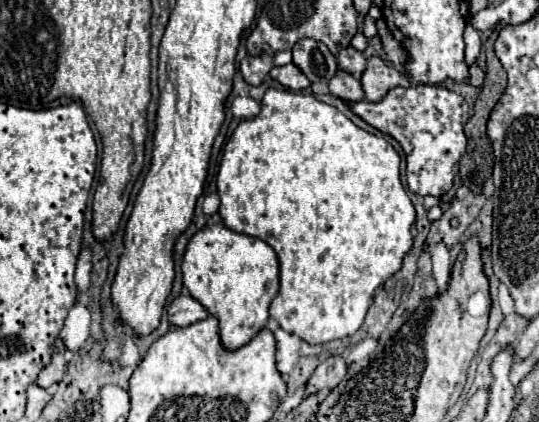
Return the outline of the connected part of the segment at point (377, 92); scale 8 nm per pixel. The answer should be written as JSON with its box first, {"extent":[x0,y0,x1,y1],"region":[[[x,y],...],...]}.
{"extent":[362,57,410,101],"region":[[[380,57],[368,59],[368,67],[362,73],[362,87],[366,93],[366,101],[382,99],[394,87],[408,87],[410,79],[396,71],[394,67],[386,65]]]}

